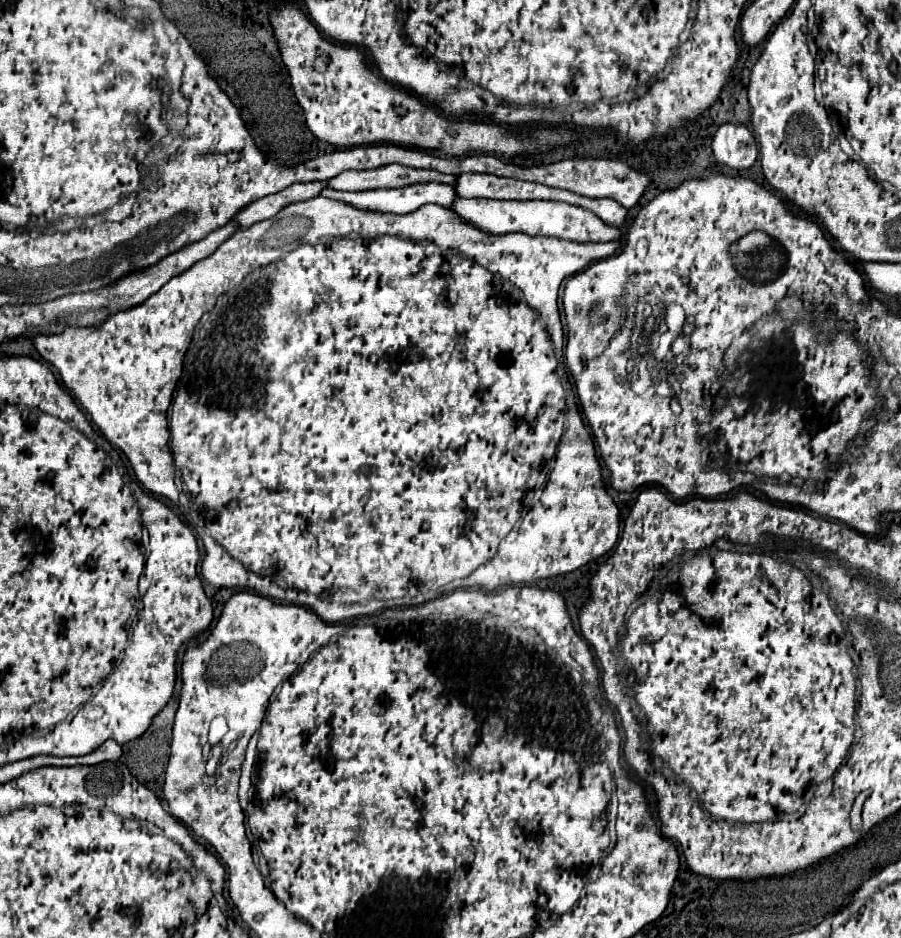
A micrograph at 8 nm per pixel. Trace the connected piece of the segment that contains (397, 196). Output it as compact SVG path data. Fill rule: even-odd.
M425 182L403 188L381 188L381 190L363 190L363 192L341 192L341 190L323 188L321 196L347 202L359 210L409 214L425 204L439 204L449 208L457 194L449 184Z

